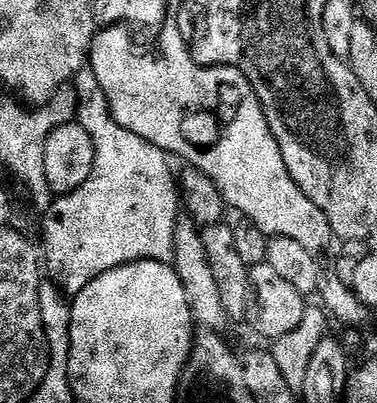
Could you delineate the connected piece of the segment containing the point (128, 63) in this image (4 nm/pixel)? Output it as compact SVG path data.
M165 24L159 27L160 47L156 50L156 55L152 54L136 54L134 47L128 43L128 38L116 28L104 28L96 35L96 39L92 42L92 57L90 59L90 68L94 72L94 76L98 76L98 84L102 84L102 92L106 92L106 100L110 104L110 112L114 116L114 120L118 120L118 124L122 124L122 128L126 128L130 132L134 132L134 136L142 136L142 140L146 140L150 144L154 144L158 149L164 151L169 156L177 154L180 158L185 158L187 165L194 170L206 172L206 176L210 176L210 180L216 182L216 186L222 192L225 203L229 207L232 206L240 214L245 214L244 218L249 223L255 225L263 232L264 235L274 238L289 238L296 240L298 244L302 244L302 248L306 248L306 252L317 256L323 255L322 252L328 246L328 238L333 237L332 229L328 226L326 216L320 209L311 202L307 196L298 188L298 184L290 176L290 172L286 168L286 160L282 160L282 152L278 148L278 140L274 140L274 132L270 132L270 124L266 120L266 116L262 112L262 104L258 100L258 96L254 92L254 88L250 84L250 80L245 74L237 73L237 71L226 66L202 66L195 58L192 57L190 42L184 39L184 34L176 26Z

